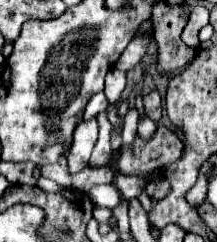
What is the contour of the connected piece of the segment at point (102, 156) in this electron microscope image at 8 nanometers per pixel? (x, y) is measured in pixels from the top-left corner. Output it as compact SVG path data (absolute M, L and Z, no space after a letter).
M106 113L98 115L98 125L100 125L100 131L98 131L98 141L96 141L94 149L92 149L92 157L88 161L90 167L110 163L110 153L112 153L112 147L110 147L110 127L112 125L106 119Z

